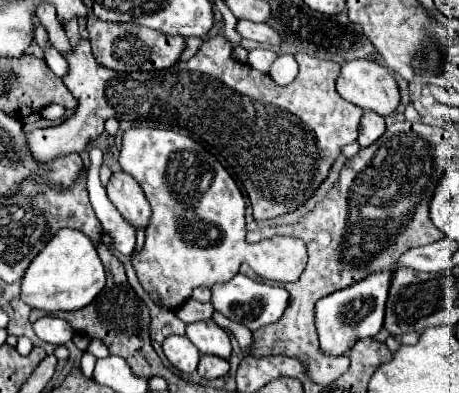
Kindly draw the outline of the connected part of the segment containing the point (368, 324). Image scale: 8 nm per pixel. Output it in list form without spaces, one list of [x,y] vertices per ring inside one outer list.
[[[393,272],[371,274],[363,282],[329,294],[315,304],[315,328],[319,334],[321,350],[327,352],[327,356],[343,356],[357,340],[373,338],[381,330],[391,276]]]

